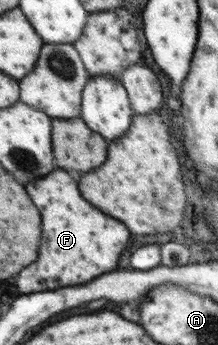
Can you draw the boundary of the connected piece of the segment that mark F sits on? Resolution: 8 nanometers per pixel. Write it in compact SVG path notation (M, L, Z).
M64 170L32 180L32 184L28 184L28 192L32 192L36 208L44 212L44 244L40 244L40 260L36 260L36 264L28 264L28 268L24 268L16 278L20 294L86 284L116 268L120 252L130 238L126 226L82 200L76 190L76 182Z

